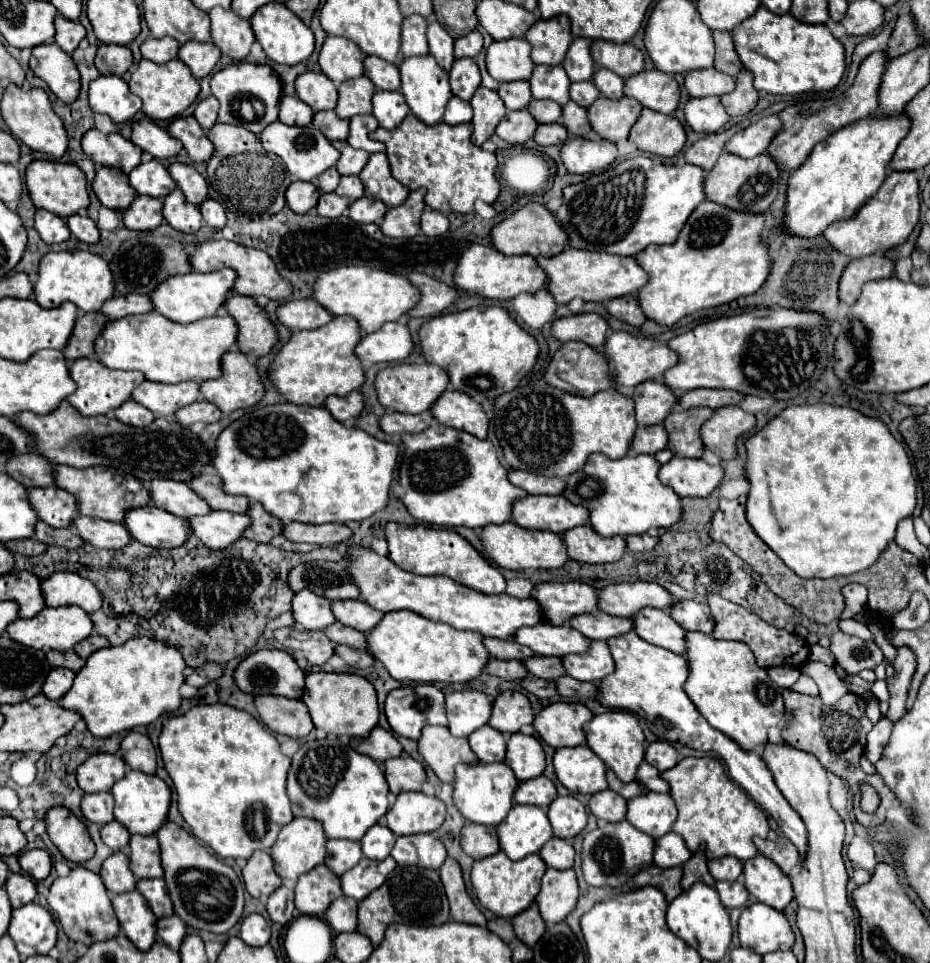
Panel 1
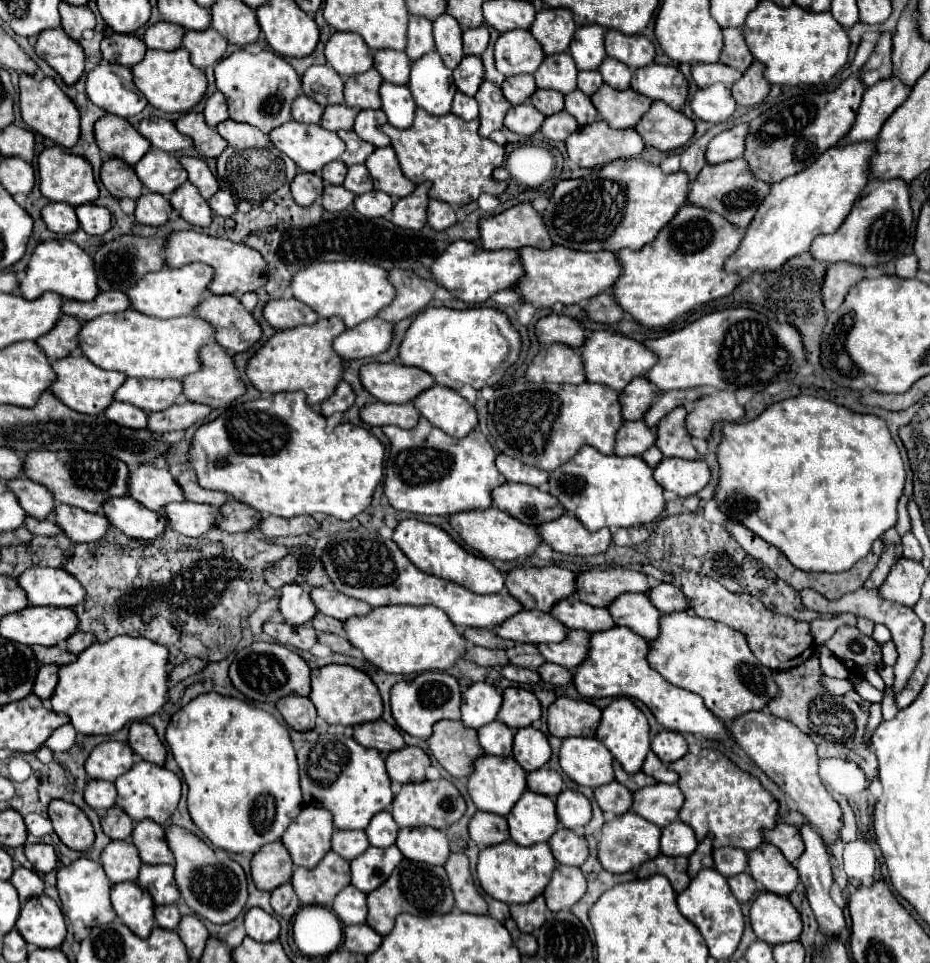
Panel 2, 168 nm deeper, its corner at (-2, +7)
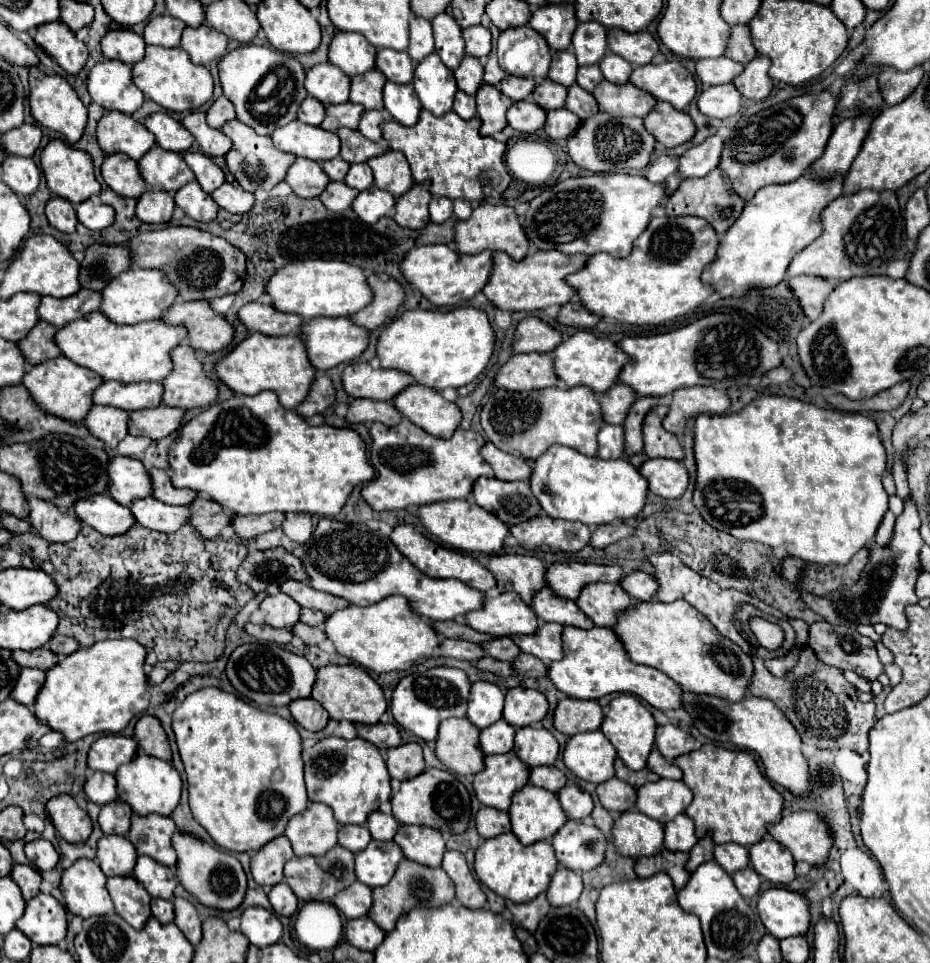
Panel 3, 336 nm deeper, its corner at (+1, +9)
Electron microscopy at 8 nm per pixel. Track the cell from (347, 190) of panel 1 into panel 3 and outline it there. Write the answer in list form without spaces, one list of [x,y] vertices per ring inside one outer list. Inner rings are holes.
[[[352,164],[344,182],[356,190],[366,190],[374,184],[374,176],[368,164]]]

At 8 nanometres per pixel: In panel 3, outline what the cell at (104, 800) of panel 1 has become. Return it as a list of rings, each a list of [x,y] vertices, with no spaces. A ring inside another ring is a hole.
[[[92,772],[84,784],[84,792],[94,804],[108,804],[116,800],[116,778],[108,772]]]

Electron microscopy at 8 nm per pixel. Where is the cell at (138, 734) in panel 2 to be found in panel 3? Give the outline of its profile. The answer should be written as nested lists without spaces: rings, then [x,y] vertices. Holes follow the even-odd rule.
[[[142,716],[136,722],[134,732],[136,732],[134,738],[136,738],[136,742],[138,742],[138,746],[144,754],[150,754],[150,756],[156,756],[156,758],[162,758],[162,760],[168,760],[168,762],[172,760],[168,736],[166,736],[158,718]]]

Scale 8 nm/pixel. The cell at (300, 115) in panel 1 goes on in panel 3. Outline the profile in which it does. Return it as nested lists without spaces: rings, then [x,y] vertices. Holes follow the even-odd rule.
[[[308,96],[308,100],[304,100],[304,104],[300,106],[300,112],[298,112],[298,120],[304,124],[310,124],[310,126],[320,126],[324,116],[326,116],[326,106],[312,96]]]

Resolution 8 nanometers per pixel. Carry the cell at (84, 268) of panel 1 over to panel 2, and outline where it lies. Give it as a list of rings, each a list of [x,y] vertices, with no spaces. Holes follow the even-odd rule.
[[[71,240],[41,242],[29,260],[27,274],[19,284],[19,292],[23,298],[29,300],[37,300],[45,292],[57,292],[63,298],[71,298],[71,300],[83,300],[83,302],[91,300],[99,294],[95,262],[81,246],[77,246]]]

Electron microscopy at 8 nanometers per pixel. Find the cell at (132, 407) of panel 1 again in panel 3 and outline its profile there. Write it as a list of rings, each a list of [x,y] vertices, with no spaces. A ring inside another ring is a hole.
[[[92,406],[84,418],[84,426],[94,438],[104,442],[108,452],[114,452],[118,442],[128,434],[128,412],[120,408]]]

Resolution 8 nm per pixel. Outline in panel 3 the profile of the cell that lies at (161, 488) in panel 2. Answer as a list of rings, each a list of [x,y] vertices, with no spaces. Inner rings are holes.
[[[114,456],[108,464],[108,496],[128,506],[136,498],[148,498],[152,490],[150,476],[140,460]]]

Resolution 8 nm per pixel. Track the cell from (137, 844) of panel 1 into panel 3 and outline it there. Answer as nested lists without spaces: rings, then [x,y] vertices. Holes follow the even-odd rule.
[[[132,814],[132,828],[128,832],[128,838],[136,846],[138,854],[146,854],[158,864],[172,868],[176,866],[176,852],[172,846],[174,832],[176,824],[170,816]]]

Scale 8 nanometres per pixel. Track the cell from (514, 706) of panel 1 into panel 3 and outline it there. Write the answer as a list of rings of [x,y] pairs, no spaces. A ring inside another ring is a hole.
[[[512,688],[506,694],[504,718],[514,728],[536,724],[546,714],[548,714],[548,700],[542,692],[532,690],[532,688]]]

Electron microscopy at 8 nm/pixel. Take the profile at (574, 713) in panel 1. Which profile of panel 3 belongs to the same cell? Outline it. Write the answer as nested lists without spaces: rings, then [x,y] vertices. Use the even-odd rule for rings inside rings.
[[[566,698],[556,706],[554,728],[566,736],[574,736],[578,732],[598,730],[602,724],[602,718],[604,714],[596,700]]]

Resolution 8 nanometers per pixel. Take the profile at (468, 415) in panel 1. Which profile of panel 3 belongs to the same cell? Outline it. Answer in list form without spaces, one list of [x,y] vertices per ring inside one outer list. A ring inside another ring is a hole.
[[[410,384],[392,402],[400,414],[404,414],[408,420],[412,420],[416,426],[432,436],[448,438],[460,426],[462,414],[458,406],[444,400],[432,388],[420,388],[418,384]]]

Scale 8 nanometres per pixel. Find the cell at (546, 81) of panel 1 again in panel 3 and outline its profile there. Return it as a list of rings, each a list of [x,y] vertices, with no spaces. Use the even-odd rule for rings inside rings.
[[[572,50],[552,52],[552,64],[548,72],[550,80],[556,80],[558,84],[570,88],[576,82],[576,72],[578,72],[578,62]]]

